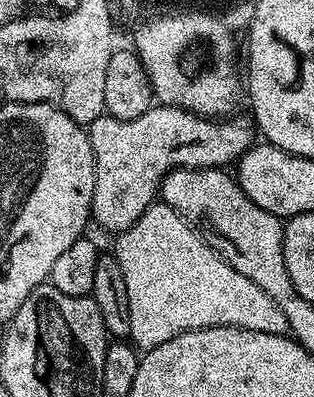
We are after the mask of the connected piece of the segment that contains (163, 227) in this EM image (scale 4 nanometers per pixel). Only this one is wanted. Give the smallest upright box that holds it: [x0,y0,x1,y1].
[114,204,289,349]

